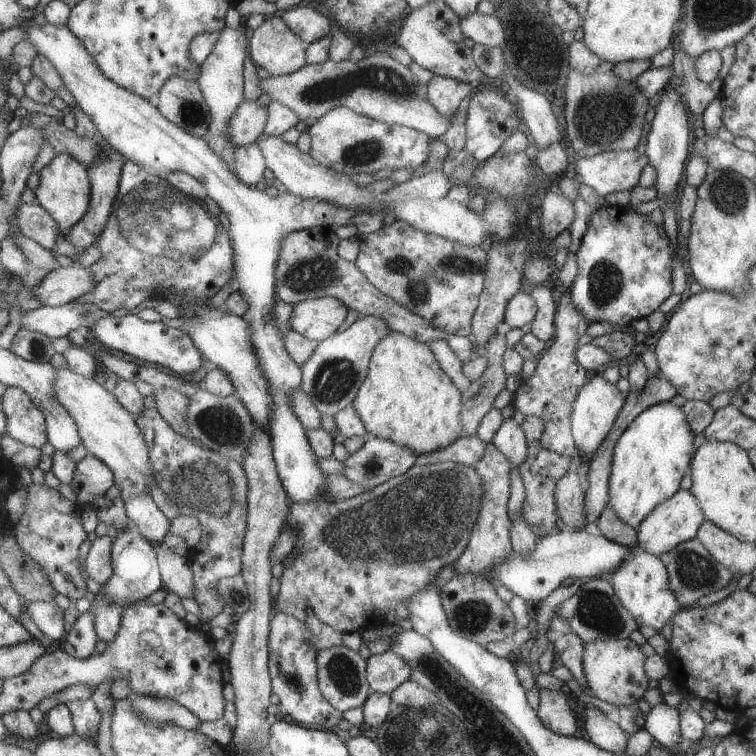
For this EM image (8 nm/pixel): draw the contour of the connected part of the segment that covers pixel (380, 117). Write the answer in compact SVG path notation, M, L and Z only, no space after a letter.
M375 50L369 51L359 62L326 60L321 64L304 66L292 74L260 78L260 86L271 101L282 102L303 122L320 119L334 108L346 107L358 115L386 124L403 125L431 138L443 138L452 124L451 118L440 116L427 100L426 83L416 84L408 67L394 56Z

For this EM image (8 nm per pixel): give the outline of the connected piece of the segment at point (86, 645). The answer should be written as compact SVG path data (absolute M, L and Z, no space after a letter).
M91 607L86 613L81 614L72 630L68 632L64 650L73 658L89 658L96 653L95 648L98 640Z

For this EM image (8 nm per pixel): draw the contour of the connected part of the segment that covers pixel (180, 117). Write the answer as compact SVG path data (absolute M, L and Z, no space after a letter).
M170 76L160 88L154 105L167 120L178 124L186 132L199 138L207 134L211 117L197 80Z

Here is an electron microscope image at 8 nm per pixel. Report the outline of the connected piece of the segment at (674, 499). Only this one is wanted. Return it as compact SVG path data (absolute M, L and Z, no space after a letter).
M678 490L668 500L664 500L659 506L656 506L654 511L648 514L647 518L644 518L644 521L637 530L639 546L646 550L646 552L660 557L662 554L678 546L678 544L697 537L700 524L704 520L705 516L702 508L698 505L691 490Z

